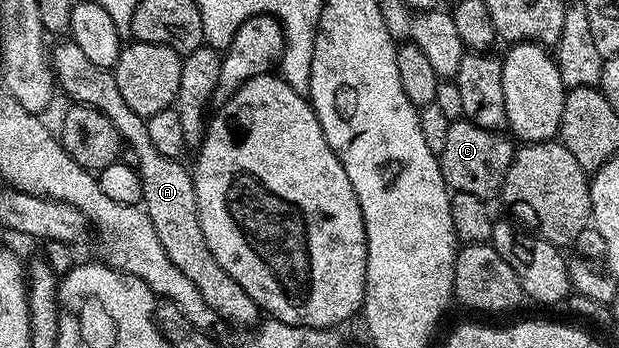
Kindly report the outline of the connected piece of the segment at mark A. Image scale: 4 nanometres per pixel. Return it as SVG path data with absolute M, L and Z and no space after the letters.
M64 42L52 48L49 58L54 79L61 92L65 92L72 101L84 106L97 108L102 114L109 116L117 128L120 138L126 142L139 157L137 171L140 176L141 192L143 193L141 205L146 210L149 220L153 220L153 229L157 232L157 240L161 240L161 248L165 248L165 256L197 284L197 292L215 310L220 319L228 318L231 322L243 326L246 322L258 323L261 318L259 305L253 301L217 264L213 252L209 252L209 244L205 244L205 232L201 232L201 220L197 212L197 196L195 195L195 179L192 171L182 166L182 161L161 156L157 146L150 139L146 119L133 112L121 97L118 91L116 78L111 70L105 70L87 59L85 52L78 48L75 42Z

